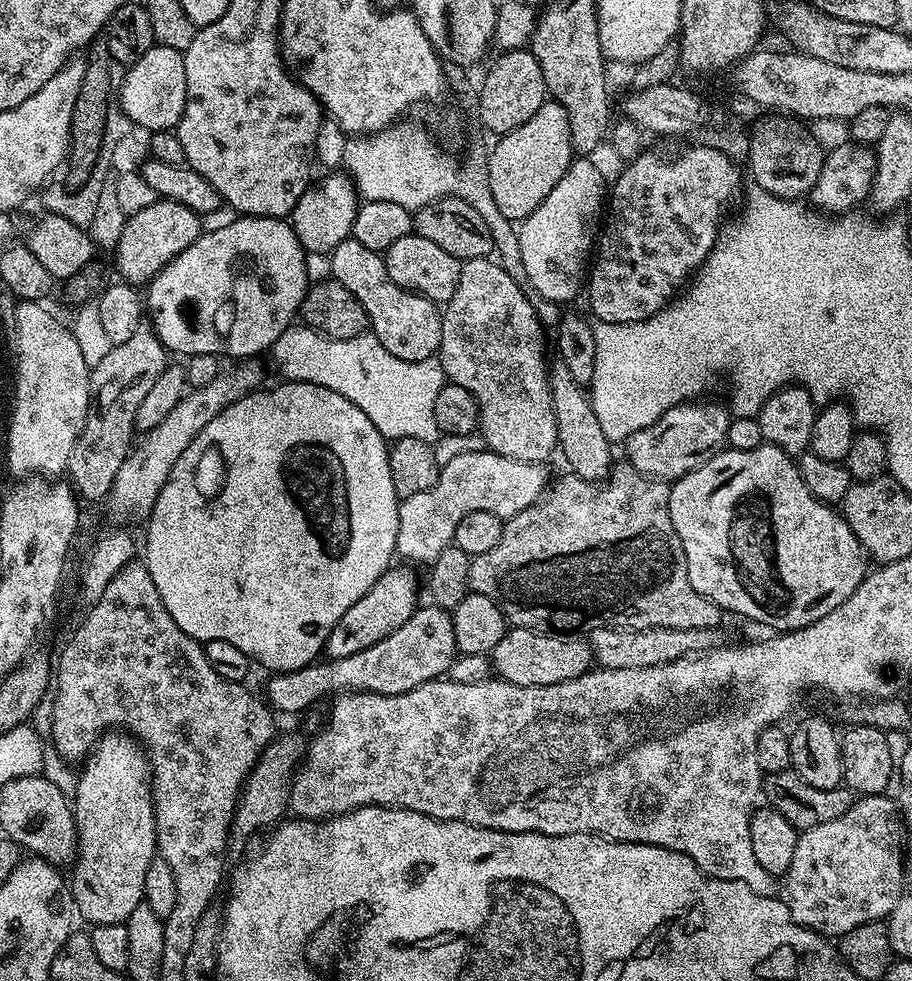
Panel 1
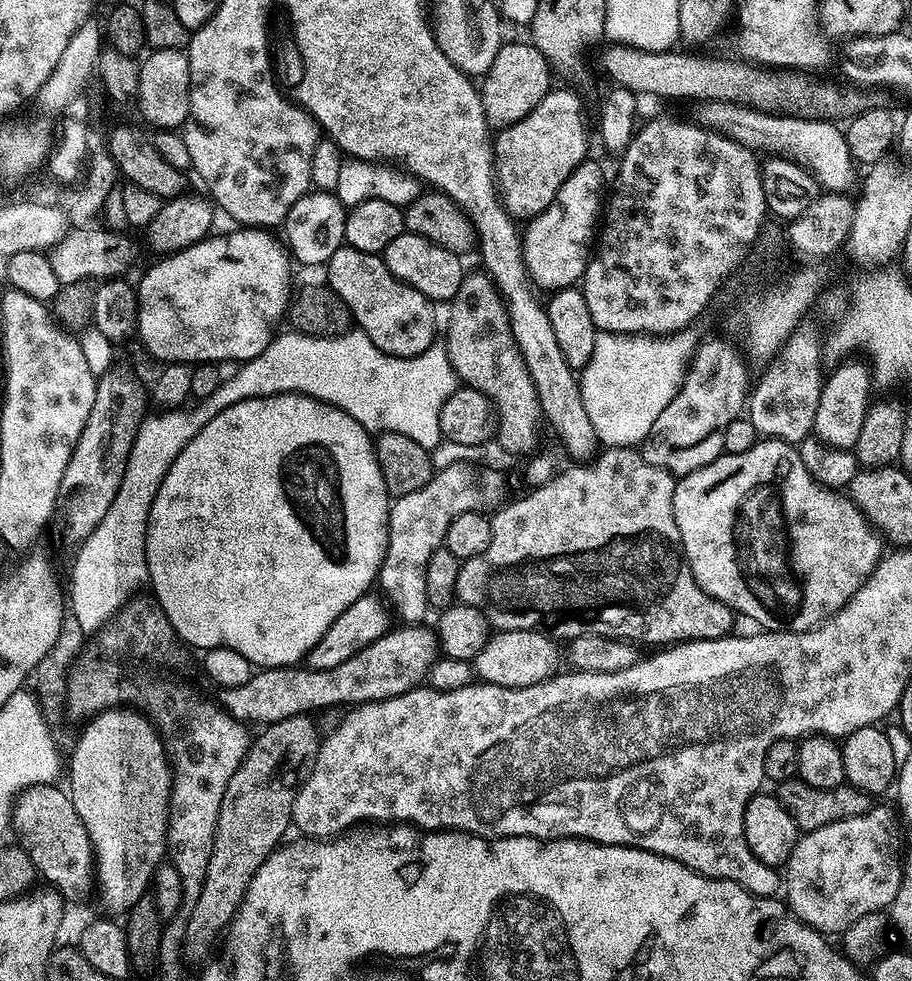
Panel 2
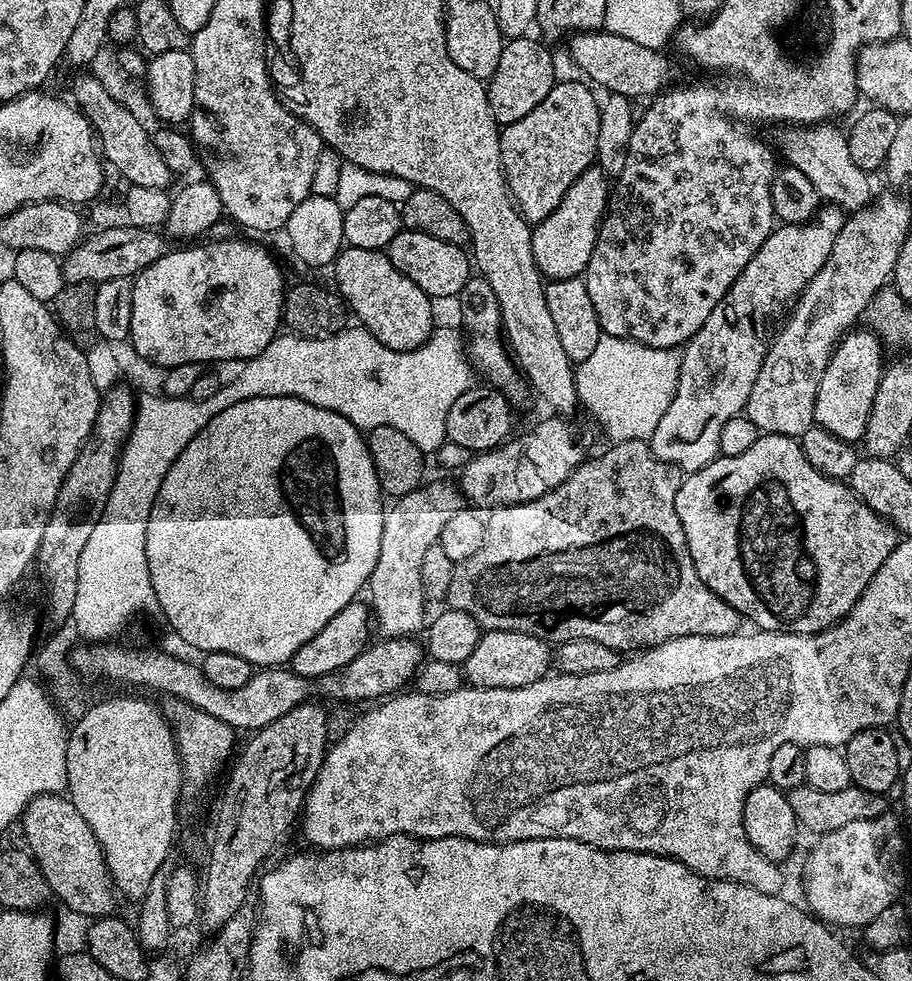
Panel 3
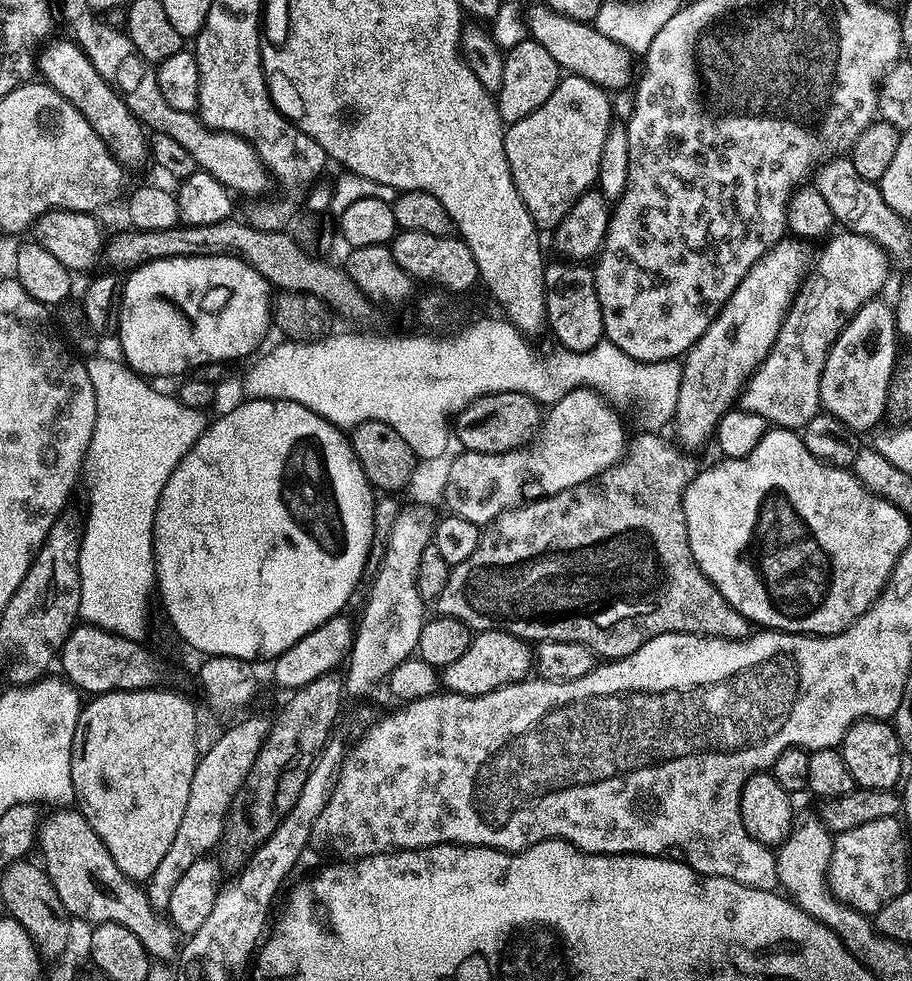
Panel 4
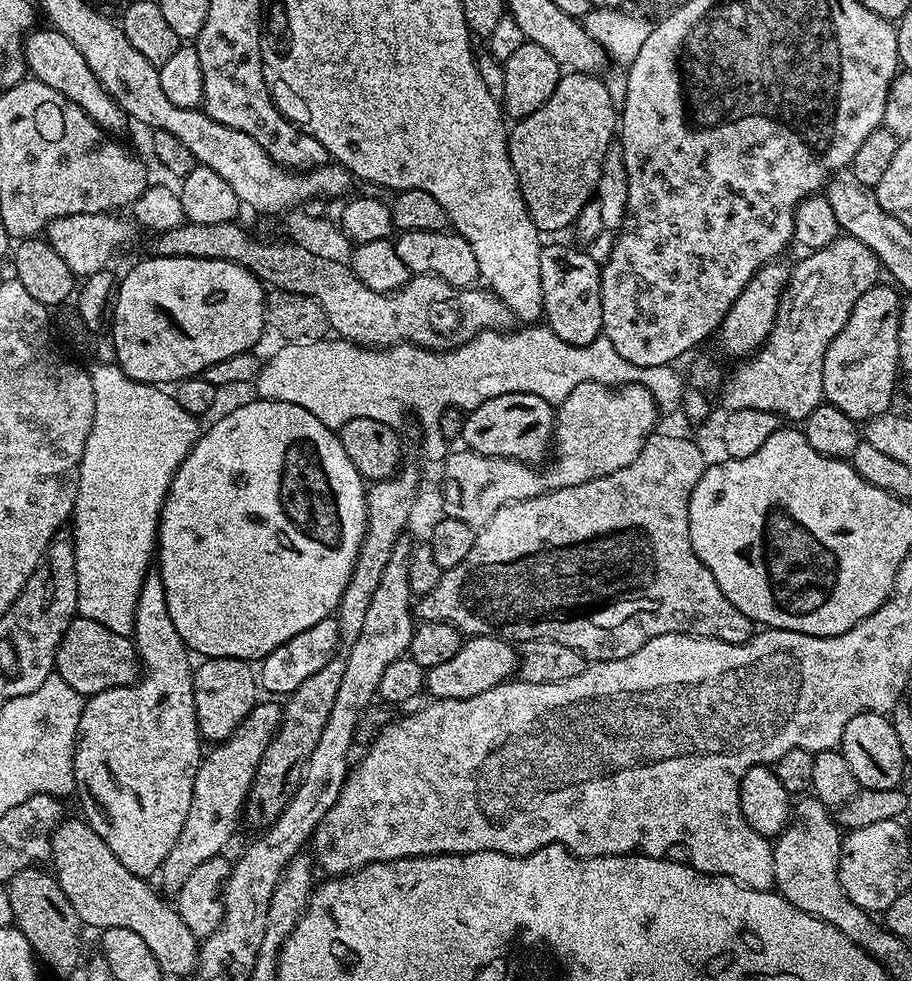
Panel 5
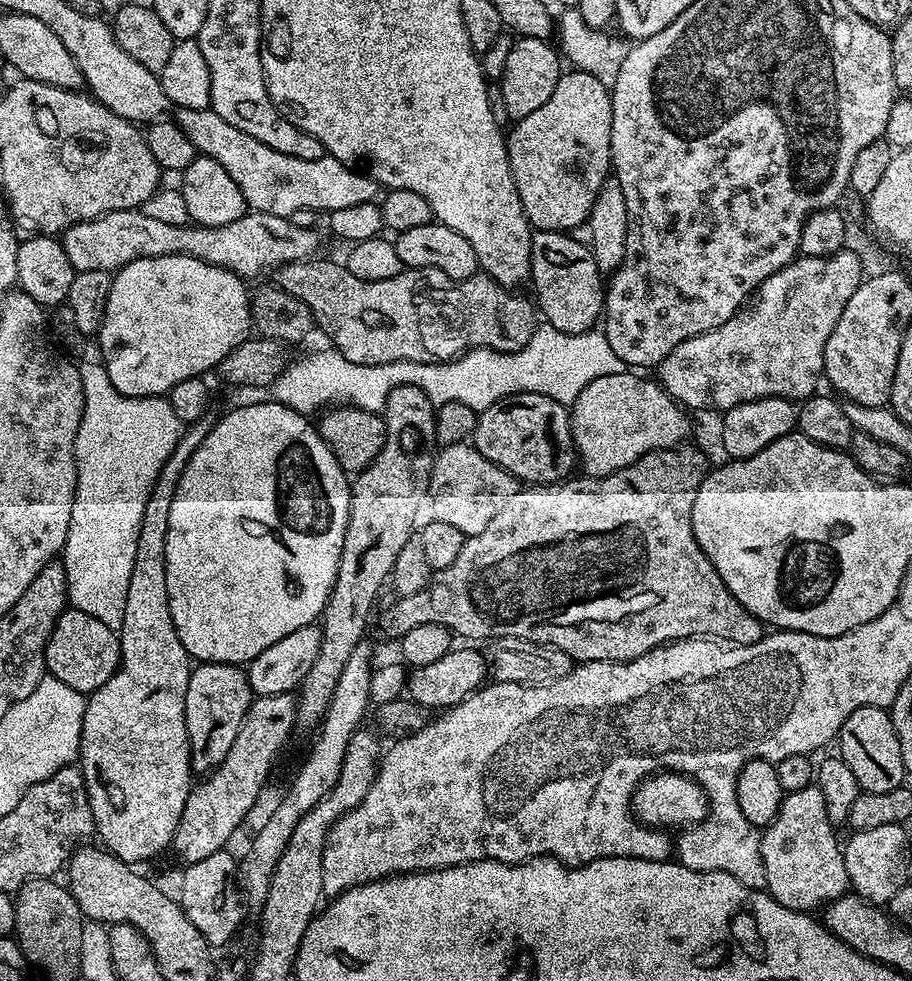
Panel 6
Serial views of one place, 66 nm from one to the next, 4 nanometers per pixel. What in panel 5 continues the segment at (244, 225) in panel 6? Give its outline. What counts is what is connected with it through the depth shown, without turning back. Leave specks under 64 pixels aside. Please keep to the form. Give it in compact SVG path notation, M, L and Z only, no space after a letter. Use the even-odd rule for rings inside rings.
M95 212L94 214L70 214L62 218L54 218L46 229L48 245L62 257L62 262L66 262L66 266L70 266L72 275L77 278L103 272L111 265L108 263L111 262L112 255L136 236L137 229L133 221L128 218L123 220L120 216L123 215Z

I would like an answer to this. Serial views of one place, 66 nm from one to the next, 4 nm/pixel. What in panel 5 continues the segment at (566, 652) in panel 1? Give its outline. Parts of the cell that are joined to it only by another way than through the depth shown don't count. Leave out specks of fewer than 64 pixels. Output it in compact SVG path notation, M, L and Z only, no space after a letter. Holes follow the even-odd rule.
M470 636L447 662L427 669L426 692L438 700L465 700L486 694L494 686L511 681L518 668L518 652L499 636Z

